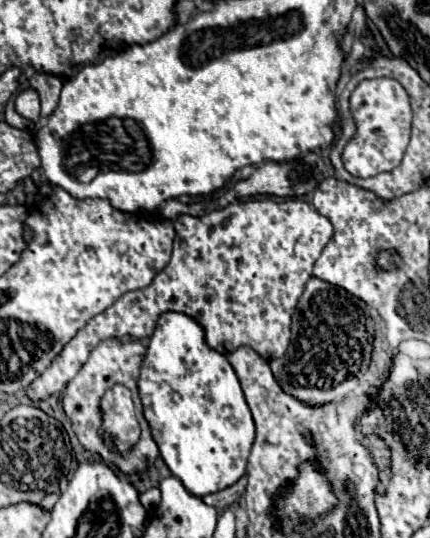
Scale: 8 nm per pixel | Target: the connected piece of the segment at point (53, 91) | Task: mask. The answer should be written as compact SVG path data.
M35 73L31 79L27 79L29 87L37 91L41 99L41 119L47 119L57 103L59 103L59 93L63 87L62 78L55 75L45 75L45 73Z

